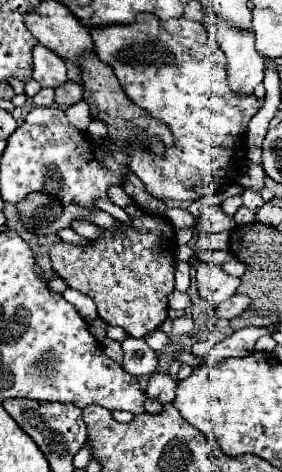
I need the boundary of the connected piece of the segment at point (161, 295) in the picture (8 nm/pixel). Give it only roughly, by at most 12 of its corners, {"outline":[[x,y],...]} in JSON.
{"outline":[[133,225],[91,247],[55,243],[51,263],[131,337],[167,319],[175,231]]}

